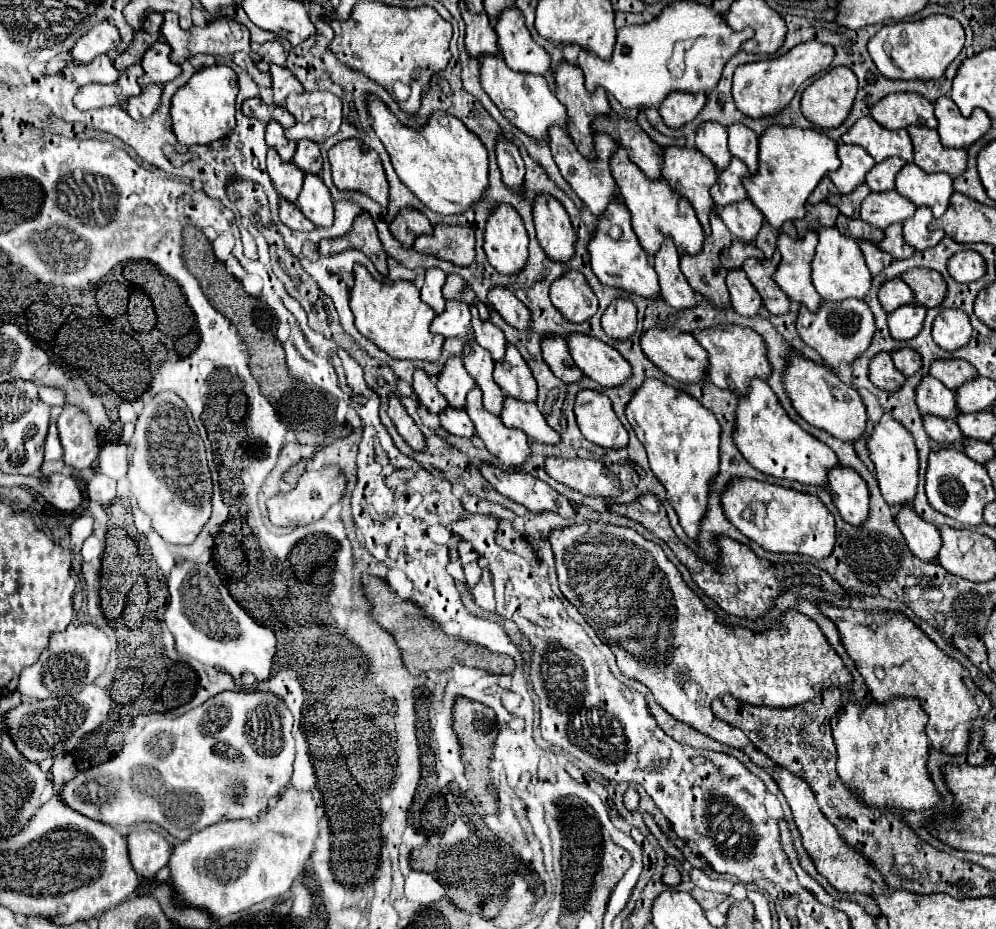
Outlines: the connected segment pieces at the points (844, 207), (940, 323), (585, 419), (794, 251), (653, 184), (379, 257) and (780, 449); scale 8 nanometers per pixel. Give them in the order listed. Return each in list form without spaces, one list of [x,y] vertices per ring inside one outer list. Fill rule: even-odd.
[[[861,183],[855,191],[851,191],[851,193],[847,193],[847,195],[841,195],[841,193],[829,195],[825,201],[831,203],[831,205],[837,205],[843,215],[847,215],[847,217],[851,217],[851,219],[857,219],[857,217],[859,217],[859,205],[861,205],[861,201],[863,201],[869,193],[871,193],[871,189],[869,189],[865,183]]]
[[[941,309],[933,321],[933,339],[945,351],[955,351],[967,345],[971,337],[971,323],[961,309]]]
[[[581,389],[575,399],[575,417],[583,437],[607,449],[621,449],[627,445],[627,429],[617,419],[611,401],[605,393]]]
[[[807,231],[807,235],[791,239],[785,233],[777,235],[777,249],[781,251],[781,263],[773,273],[773,281],[787,293],[797,305],[805,305],[815,311],[821,305],[821,297],[811,283],[811,261],[817,245],[817,233]]]
[[[617,143],[617,151],[611,155],[611,173],[613,179],[619,187],[621,199],[625,201],[627,209],[631,211],[633,217],[633,231],[639,237],[641,247],[653,255],[657,253],[657,249],[661,247],[663,239],[673,239],[679,251],[687,251],[687,253],[699,253],[699,249],[703,247],[703,229],[697,221],[695,209],[691,207],[691,203],[677,195],[663,179],[649,179],[635,163],[631,163],[631,159],[627,157],[627,151],[621,143]]]
[[[361,213],[353,221],[351,231],[345,233],[343,237],[321,239],[319,241],[319,251],[323,255],[341,253],[343,249],[359,249],[359,251],[363,251],[373,261],[373,265],[377,267],[377,271],[381,271],[383,275],[387,273],[387,253],[381,247],[375,223],[373,223],[373,219],[371,219],[369,213]]]
[[[755,379],[751,381],[747,397],[739,397],[735,407],[735,431],[733,441],[741,455],[761,473],[773,475],[777,479],[797,481],[805,485],[827,485],[827,469],[835,467],[839,461],[835,453],[819,439],[803,431],[795,421],[789,419],[785,409],[779,405],[771,387]]]

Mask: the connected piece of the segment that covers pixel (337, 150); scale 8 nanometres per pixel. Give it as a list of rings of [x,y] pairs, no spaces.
[[[359,139],[339,141],[329,149],[333,181],[339,189],[367,193],[379,205],[387,205],[389,185],[379,155],[365,149]]]

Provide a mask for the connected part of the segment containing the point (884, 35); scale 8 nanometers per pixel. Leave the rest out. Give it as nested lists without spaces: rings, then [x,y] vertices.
[[[931,15],[923,21],[885,25],[871,41],[869,55],[887,79],[939,79],[947,65],[961,53],[965,43],[963,25],[947,15]]]

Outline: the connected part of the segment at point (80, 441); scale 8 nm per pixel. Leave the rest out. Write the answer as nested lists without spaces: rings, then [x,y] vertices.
[[[65,403],[57,419],[57,429],[65,451],[65,463],[79,471],[91,469],[99,453],[99,441],[89,417],[77,405]]]

